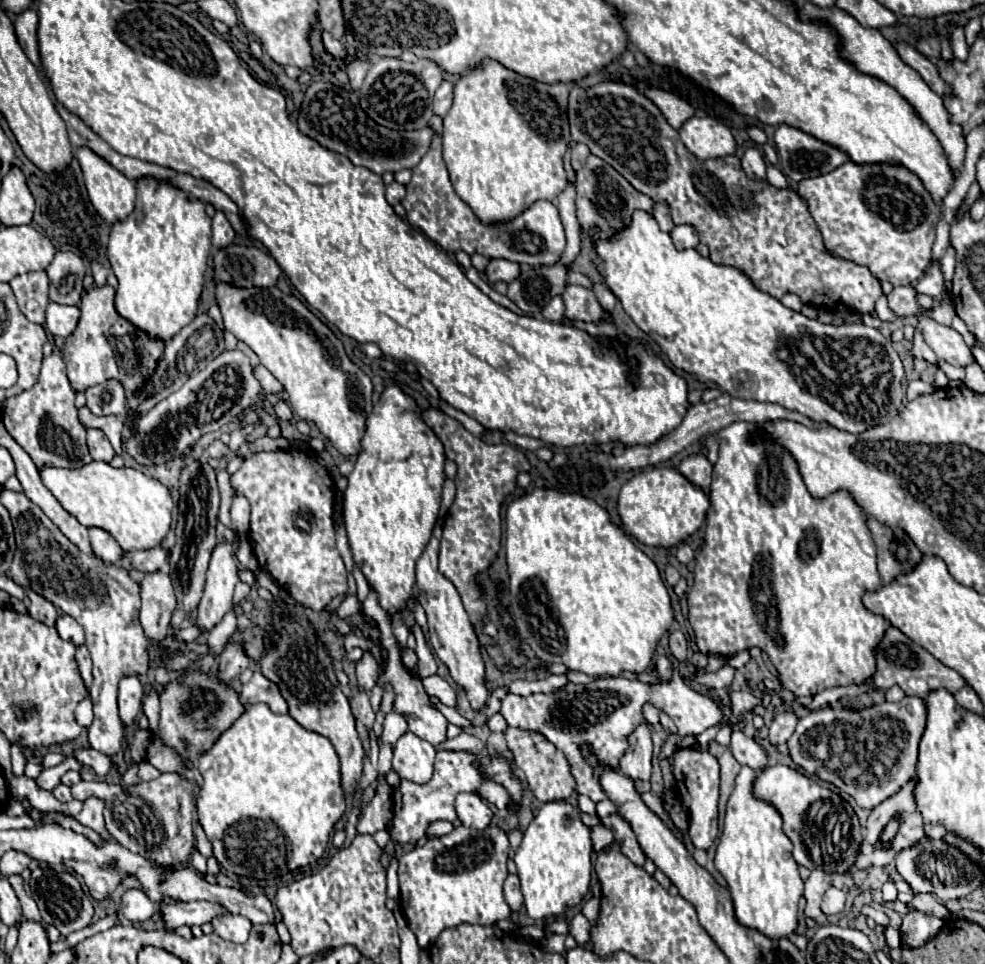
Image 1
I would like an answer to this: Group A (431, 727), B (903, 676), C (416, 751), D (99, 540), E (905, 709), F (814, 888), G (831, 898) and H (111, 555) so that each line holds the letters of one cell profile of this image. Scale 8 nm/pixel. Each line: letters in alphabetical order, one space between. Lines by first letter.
A
B
C
D H
E
F
G

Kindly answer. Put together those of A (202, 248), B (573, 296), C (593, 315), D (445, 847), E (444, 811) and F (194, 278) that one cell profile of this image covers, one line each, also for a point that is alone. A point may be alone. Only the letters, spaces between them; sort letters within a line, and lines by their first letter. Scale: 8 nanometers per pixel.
A F
B C
D
E

